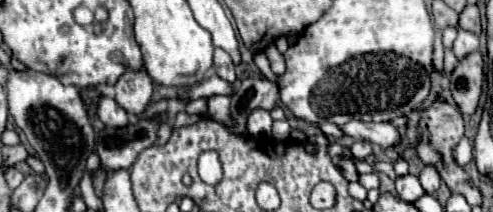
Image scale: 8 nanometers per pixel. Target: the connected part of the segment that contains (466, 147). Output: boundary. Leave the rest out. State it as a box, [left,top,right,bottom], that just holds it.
[457,138,473,162]

